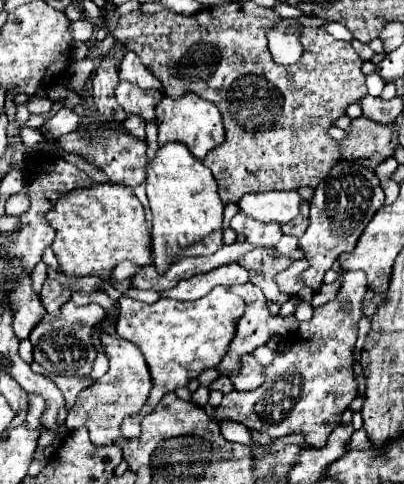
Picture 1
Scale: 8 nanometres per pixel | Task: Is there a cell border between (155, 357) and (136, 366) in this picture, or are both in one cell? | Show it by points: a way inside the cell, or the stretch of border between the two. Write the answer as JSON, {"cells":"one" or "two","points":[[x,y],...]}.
{"cells":"two","points":[[118,335],[138,345],[142,355],[144,355],[144,359],[146,359],[148,369],[150,369],[152,390],[144,405]]}

